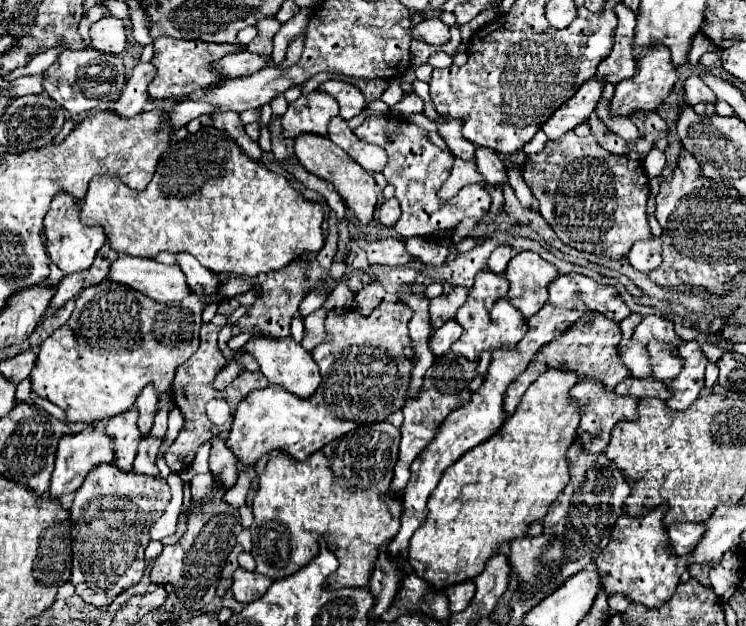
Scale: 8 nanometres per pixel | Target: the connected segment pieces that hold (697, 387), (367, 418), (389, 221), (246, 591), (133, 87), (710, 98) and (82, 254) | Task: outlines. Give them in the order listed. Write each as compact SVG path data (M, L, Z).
M685 342L685 346L679 346L679 356L683 358L683 370L667 384L673 396L665 404L671 410L685 410L689 404L693 404L703 390L707 366L707 358L699 350L699 342Z
M381 302L367 318L355 312L329 314L325 328L333 340L313 350L323 376L321 388L309 400L297 400L297 396L289 396L283 388L269 384L263 390L255 390L237 406L227 436L227 446L237 458L237 472L255 466L261 456L273 450L287 452L295 460L307 460L335 438L363 424L383 422L391 412L401 410L413 368L413 360L403 356L403 346L411 344L407 332L411 316L411 308L403 302Z
M389 198L389 200L385 200L381 204L381 208L379 208L379 222L383 226L391 228L399 220L399 216L401 216L401 210L399 210L399 202L395 198Z
M243 568L235 570L233 576L233 596L241 604L249 604L259 600L271 586L267 576L255 576L255 572L247 572Z
M139 62L133 68L131 78L127 80L119 100L113 106L113 112L117 116L133 118L133 116L137 116L143 110L143 106L149 102L149 96L145 96L145 90L147 90L147 86L153 80L153 72L155 72L155 68L147 66L145 62Z
M691 76L685 82L685 98L691 106L705 102L705 104L713 104L715 102L715 94L711 92L711 88L699 78L699 76Z
M57 194L45 216L45 226L43 226L43 232L47 236L45 248L49 252L51 262L57 264L65 274L87 270L93 264L97 250L107 242L105 234L99 228L85 228L79 224L79 212L81 212L81 206L73 198Z

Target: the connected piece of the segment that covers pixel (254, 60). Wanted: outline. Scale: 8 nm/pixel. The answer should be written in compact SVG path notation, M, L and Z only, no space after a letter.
M239 52L225 56L221 62L215 62L217 72L221 72L225 78L237 78L237 76L247 76L253 72L259 72L271 62L271 56L267 54L253 54L253 52Z

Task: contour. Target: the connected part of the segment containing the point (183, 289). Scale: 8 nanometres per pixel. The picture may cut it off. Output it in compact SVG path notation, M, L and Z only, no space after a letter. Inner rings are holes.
M121 256L109 268L111 282L125 284L157 302L183 300L189 294L185 276L179 266L165 266L151 258Z

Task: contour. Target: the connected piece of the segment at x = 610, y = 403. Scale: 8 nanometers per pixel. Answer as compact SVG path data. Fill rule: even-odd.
M583 380L583 382L575 384L575 388L569 392L569 398L579 404L581 420L579 420L579 428L577 428L577 438L581 440L581 446L593 454L599 454L607 448L609 438L611 438L611 430L617 422L637 418L637 400L633 400L629 396L617 398L617 396L613 396L613 392L605 392L601 388L601 384L593 382L593 380Z

